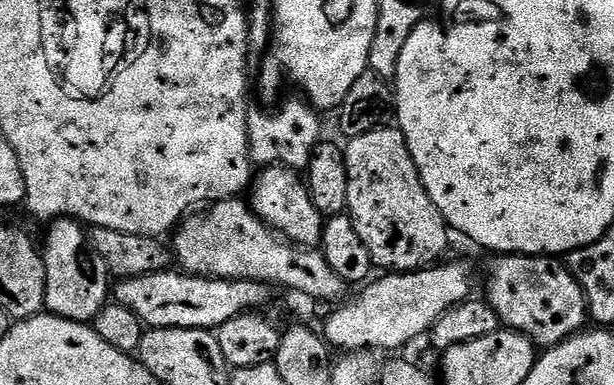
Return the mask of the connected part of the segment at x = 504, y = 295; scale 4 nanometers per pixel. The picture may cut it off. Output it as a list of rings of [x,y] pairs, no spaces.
[[[507,254],[495,257],[493,260],[495,262],[490,266],[490,275],[486,278],[484,298],[496,312],[498,321],[503,327],[526,334],[534,341],[535,347],[549,348],[558,346],[567,338],[574,337],[587,325],[585,322],[588,322],[588,311],[584,292],[578,281],[572,277],[569,270],[557,257]]]

